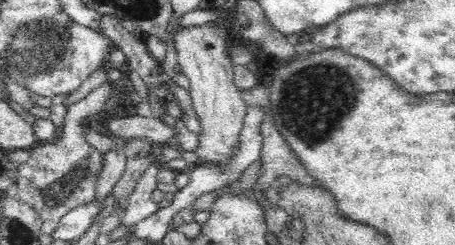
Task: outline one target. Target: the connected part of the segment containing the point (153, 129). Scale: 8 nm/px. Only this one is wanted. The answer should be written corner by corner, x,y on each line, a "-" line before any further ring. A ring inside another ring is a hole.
133,115
131,117
117,117
107,121
107,131
111,136
121,136
125,140
145,138
161,146
166,145
170,138
177,137
179,131
176,127
170,127
164,121
160,121
153,115
141,117

